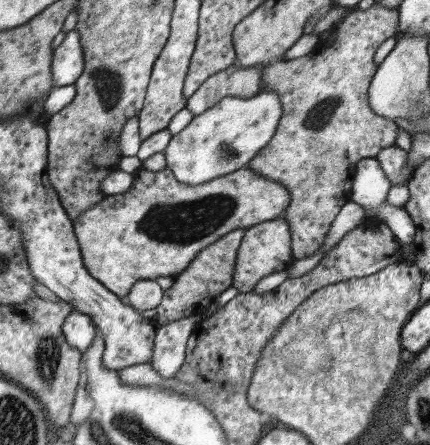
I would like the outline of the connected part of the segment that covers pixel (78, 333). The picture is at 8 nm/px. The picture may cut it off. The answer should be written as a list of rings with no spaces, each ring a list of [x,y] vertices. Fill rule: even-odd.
[[[72,311],[67,315],[63,321],[62,330],[68,346],[79,350],[80,353],[89,349],[97,333],[97,328],[91,322],[91,318],[87,314],[81,314],[77,311]]]

